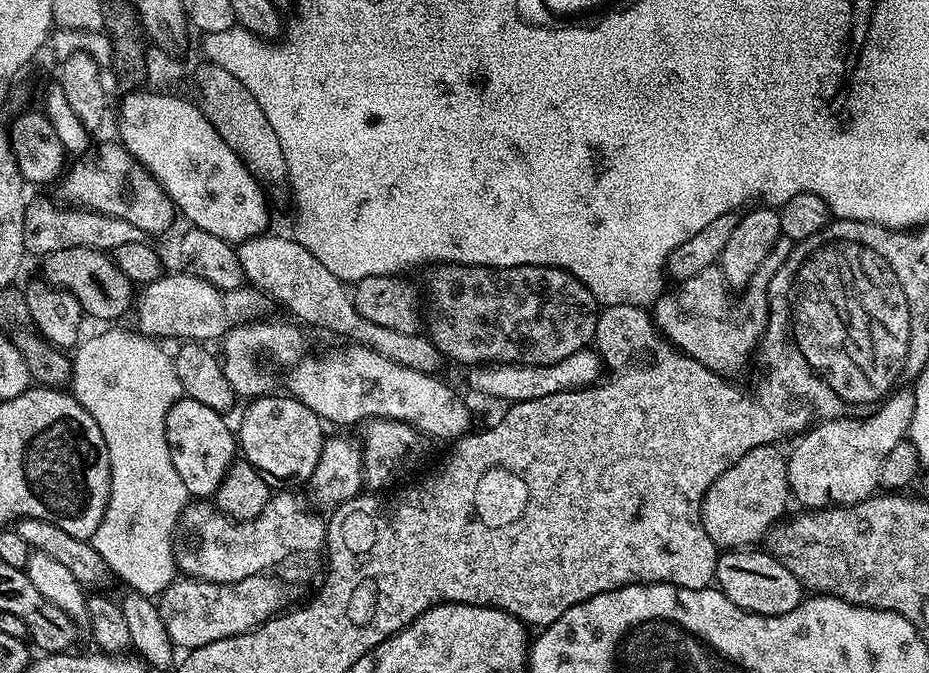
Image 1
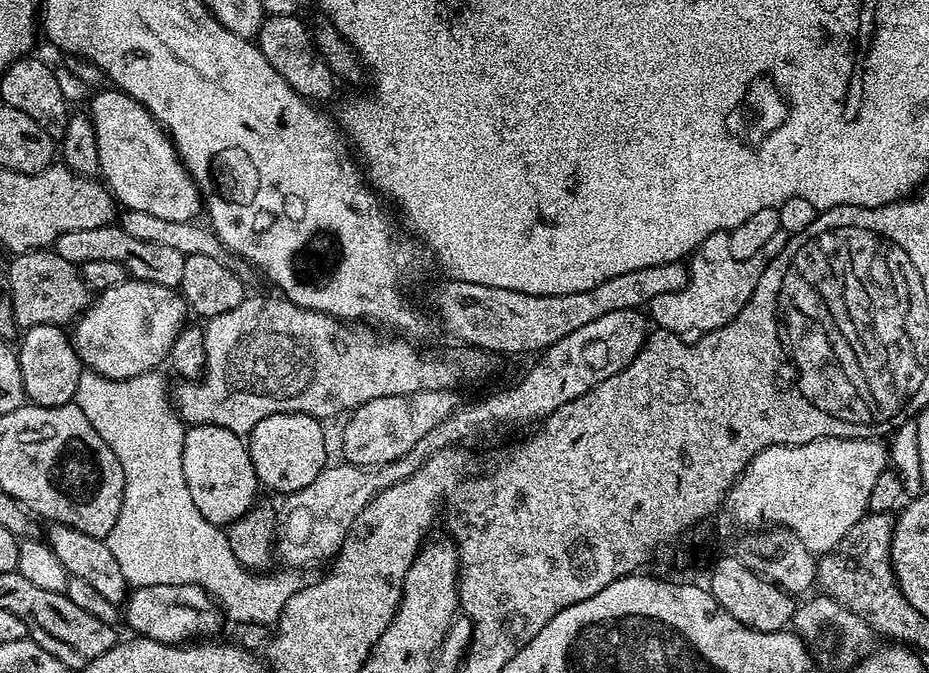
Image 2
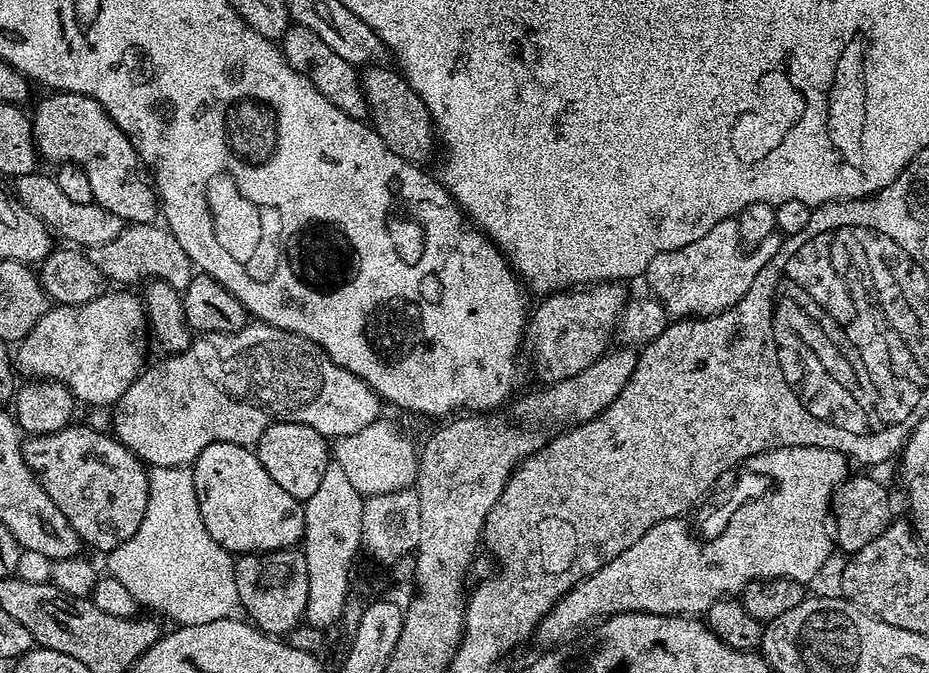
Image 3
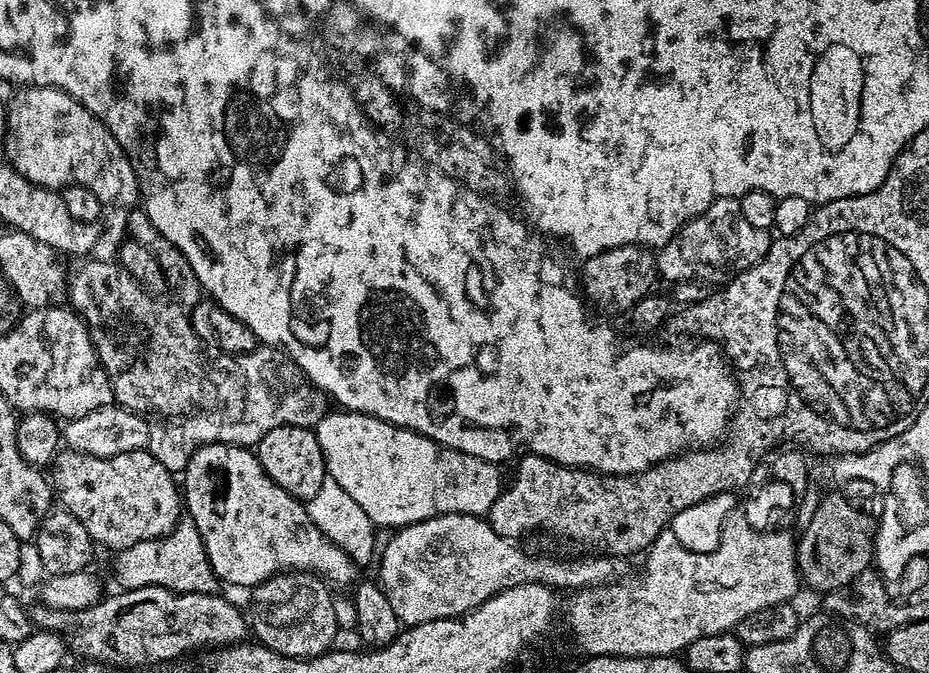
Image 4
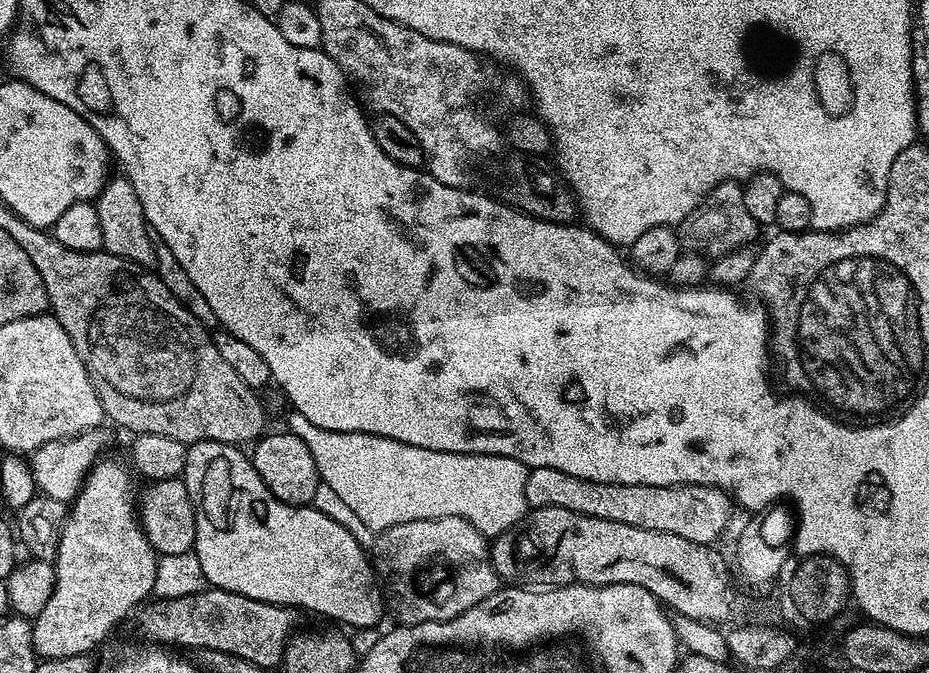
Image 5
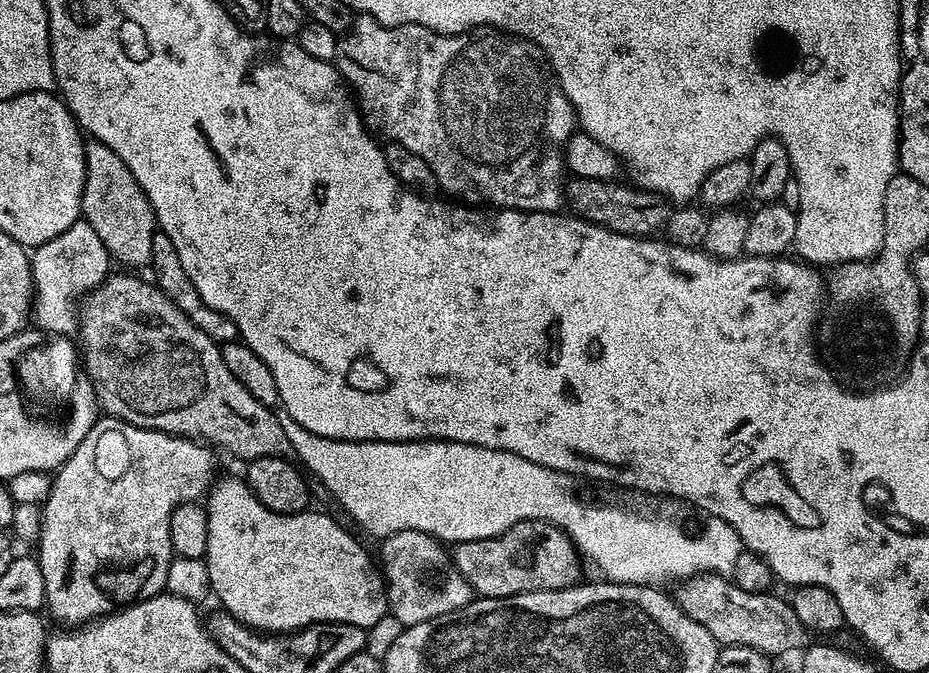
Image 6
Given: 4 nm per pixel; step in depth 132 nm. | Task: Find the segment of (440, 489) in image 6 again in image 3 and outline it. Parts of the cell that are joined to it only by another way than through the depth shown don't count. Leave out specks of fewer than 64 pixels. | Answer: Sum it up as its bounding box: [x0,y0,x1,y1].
[334,422,418,497]

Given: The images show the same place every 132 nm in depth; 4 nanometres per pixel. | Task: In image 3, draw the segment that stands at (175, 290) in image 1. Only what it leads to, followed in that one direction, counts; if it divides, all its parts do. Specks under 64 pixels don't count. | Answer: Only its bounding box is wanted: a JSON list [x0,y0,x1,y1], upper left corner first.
[14,290,146,406]

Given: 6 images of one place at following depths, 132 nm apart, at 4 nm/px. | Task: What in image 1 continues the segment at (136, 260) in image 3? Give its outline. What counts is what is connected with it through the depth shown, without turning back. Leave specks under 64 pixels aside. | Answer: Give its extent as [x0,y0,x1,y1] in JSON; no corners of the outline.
[25,206,145,258]

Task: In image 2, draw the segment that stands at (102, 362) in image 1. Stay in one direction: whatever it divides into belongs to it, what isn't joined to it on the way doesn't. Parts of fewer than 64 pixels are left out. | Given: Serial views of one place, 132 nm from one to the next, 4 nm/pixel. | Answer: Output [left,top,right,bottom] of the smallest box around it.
[74,370,302,625]

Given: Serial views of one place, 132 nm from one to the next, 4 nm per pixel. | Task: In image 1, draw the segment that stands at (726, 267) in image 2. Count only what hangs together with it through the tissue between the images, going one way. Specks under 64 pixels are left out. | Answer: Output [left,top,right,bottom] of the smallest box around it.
[654,266,768,378]

